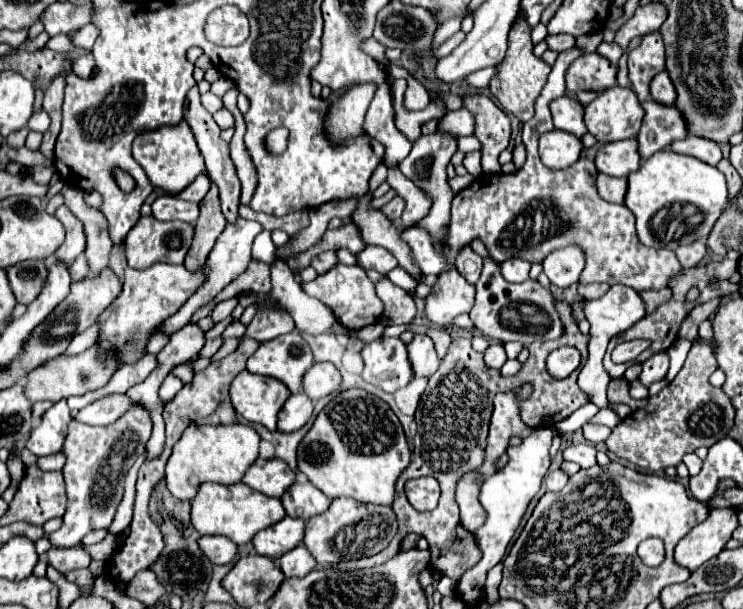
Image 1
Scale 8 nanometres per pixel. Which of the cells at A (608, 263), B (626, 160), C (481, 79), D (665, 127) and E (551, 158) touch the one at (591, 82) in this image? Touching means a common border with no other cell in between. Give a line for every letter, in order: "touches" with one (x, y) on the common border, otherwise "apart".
A: touches (565, 73)
B: apart
C: apart
D: apart
E: apart

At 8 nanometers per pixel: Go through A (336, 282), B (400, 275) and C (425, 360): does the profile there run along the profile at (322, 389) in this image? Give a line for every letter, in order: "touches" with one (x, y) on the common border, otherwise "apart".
A: apart
B: apart
C: apart

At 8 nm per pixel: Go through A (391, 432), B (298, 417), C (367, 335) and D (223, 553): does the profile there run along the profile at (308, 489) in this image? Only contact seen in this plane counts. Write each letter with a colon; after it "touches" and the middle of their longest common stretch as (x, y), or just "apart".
A: touches (318, 488)
B: apart
C: apart
D: apart

